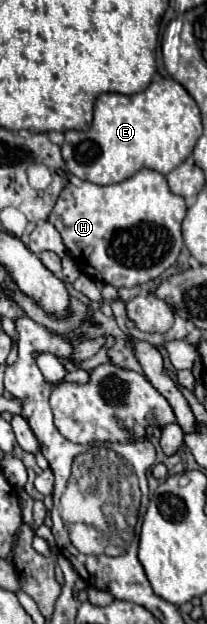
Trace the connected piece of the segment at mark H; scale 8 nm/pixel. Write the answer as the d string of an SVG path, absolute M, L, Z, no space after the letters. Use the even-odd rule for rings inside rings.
M142 168L132 178L118 184L108 186L98 186L92 182L82 182L80 186L68 184L60 192L56 206L48 216L48 222L60 232L70 256L74 258L78 268L82 268L80 270L82 274L92 276L100 282L108 282L114 288L132 288L158 278L164 270L168 270L176 262L184 246L180 226L186 216L186 208L188 208L186 200L170 192L164 174Z

